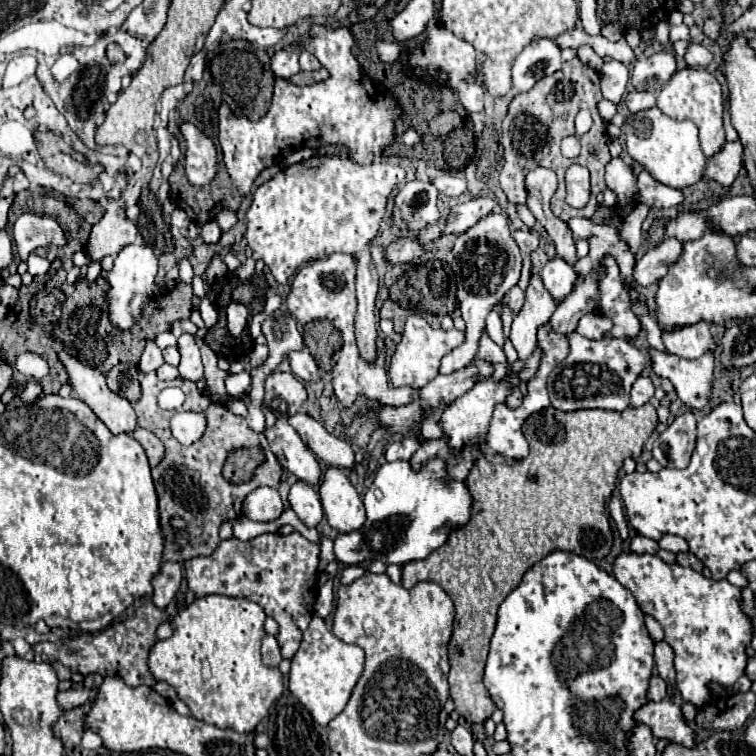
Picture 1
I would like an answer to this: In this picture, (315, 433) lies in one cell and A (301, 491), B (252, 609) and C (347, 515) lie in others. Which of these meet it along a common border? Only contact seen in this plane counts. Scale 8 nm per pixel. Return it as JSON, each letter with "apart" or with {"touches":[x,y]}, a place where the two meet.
{"A":"apart","B":"apart","C":{"touches":[339,467]}}

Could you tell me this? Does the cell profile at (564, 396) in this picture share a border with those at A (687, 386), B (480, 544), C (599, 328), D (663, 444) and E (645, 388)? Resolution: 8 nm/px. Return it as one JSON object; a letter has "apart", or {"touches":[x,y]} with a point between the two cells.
{"A":{"touches":[648,358]},"B":{"touches":[588,408]},"C":{"touches":[586,336]},"D":"apart","E":{"touches":[631,387]}}

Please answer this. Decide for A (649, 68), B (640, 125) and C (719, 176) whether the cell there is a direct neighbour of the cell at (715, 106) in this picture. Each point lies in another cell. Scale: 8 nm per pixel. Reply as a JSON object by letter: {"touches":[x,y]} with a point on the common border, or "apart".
{"A":{"touches":[668,80]},"B":{"touches":[682,120]},"C":{"touches":[717,151]}}

